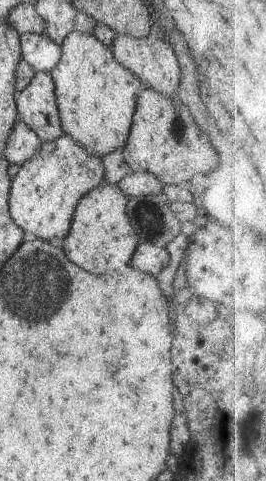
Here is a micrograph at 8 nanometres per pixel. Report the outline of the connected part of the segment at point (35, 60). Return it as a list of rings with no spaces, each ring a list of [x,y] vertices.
[[[42,34],[21,35],[21,55],[36,72],[51,72],[59,63],[62,47]]]

